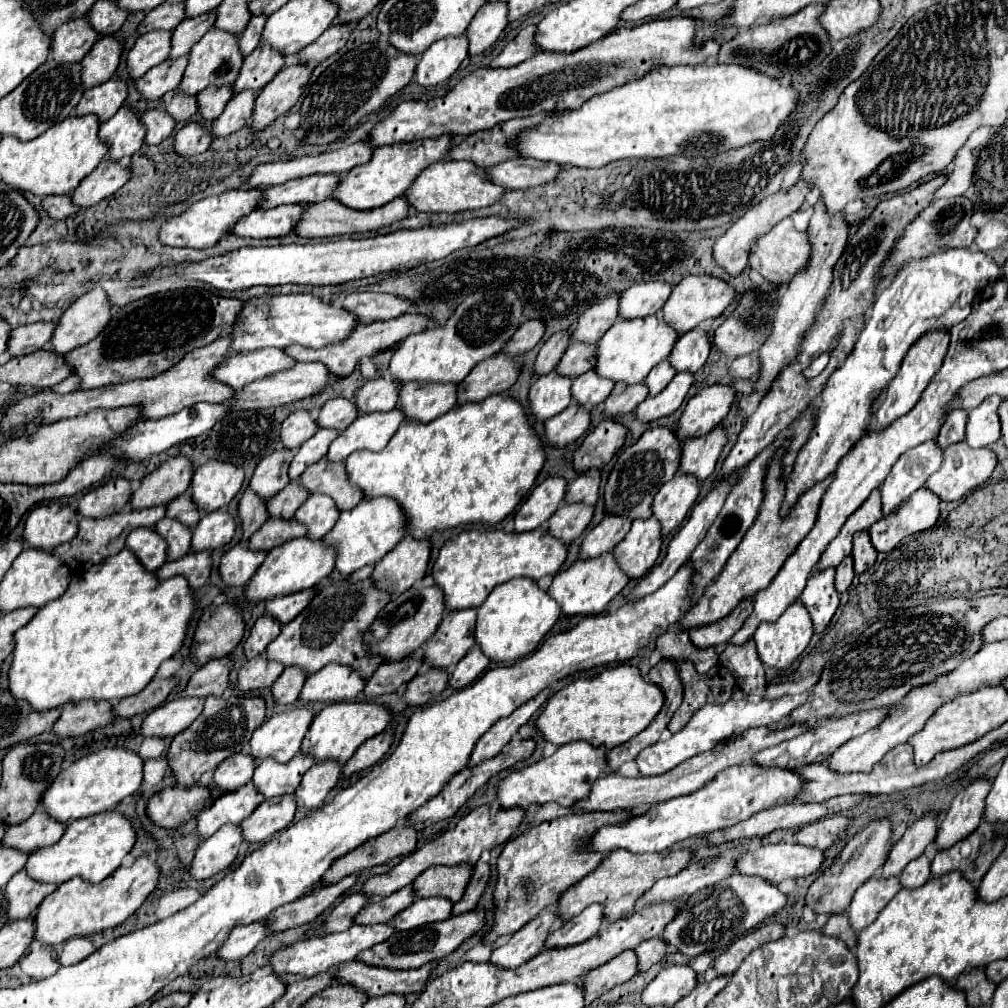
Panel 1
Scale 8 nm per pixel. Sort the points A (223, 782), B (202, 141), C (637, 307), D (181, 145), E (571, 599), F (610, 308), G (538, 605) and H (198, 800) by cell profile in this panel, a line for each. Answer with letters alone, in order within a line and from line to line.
A
B D
C
E
F
G
H

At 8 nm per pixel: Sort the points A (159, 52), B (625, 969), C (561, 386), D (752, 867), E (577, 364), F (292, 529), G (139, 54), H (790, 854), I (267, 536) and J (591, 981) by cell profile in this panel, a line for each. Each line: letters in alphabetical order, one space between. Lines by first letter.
A G
B J
C
D H
E
F I

